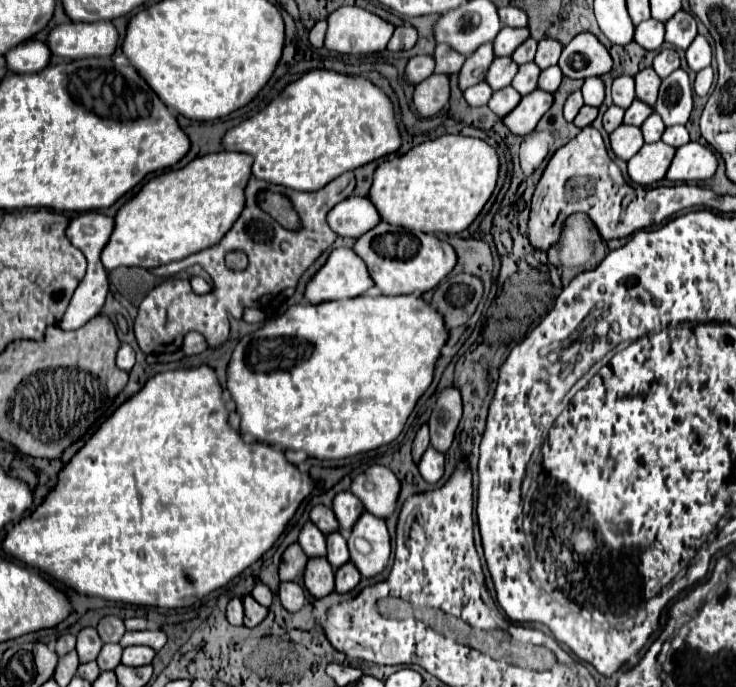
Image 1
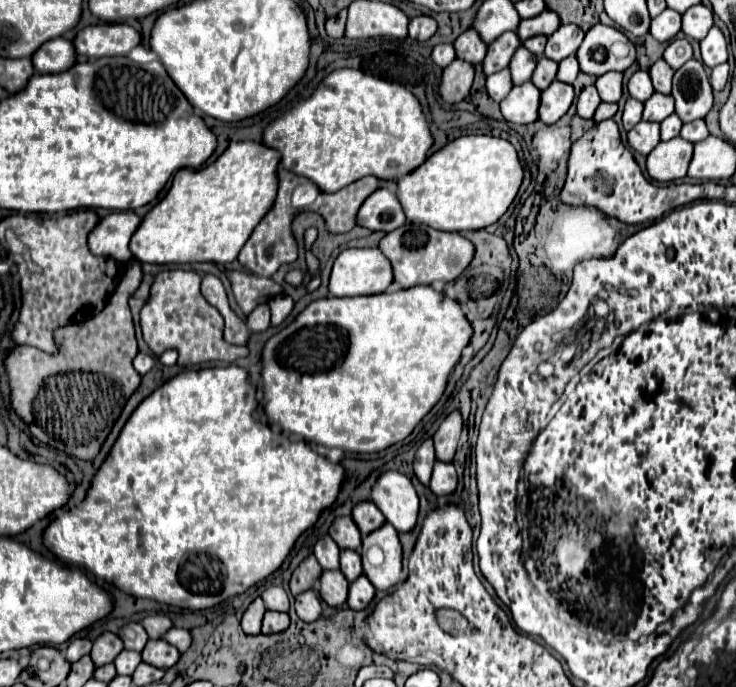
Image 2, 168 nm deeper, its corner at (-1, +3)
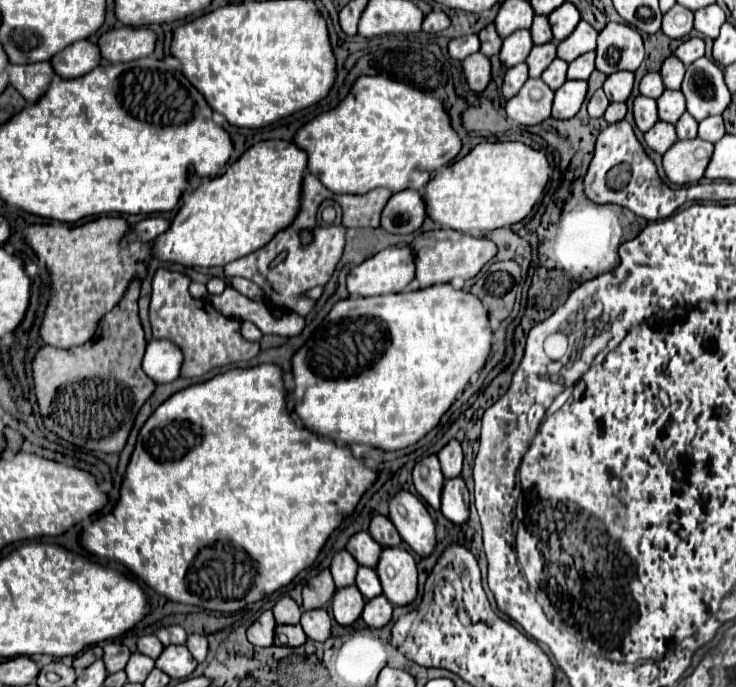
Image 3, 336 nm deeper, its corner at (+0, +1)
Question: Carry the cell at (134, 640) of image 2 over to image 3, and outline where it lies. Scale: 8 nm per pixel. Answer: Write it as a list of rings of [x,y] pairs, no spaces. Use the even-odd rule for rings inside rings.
[[[145,634],[145,636],[139,636],[137,638],[137,650],[145,656],[151,656],[151,658],[157,658],[159,652],[163,650],[163,644],[153,636],[153,634]]]

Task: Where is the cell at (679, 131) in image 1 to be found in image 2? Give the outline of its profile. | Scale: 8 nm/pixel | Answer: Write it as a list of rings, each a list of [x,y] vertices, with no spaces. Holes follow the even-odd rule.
[[[694,120],[694,122],[684,124],[680,136],[684,140],[690,140],[690,142],[700,142],[700,140],[708,138],[710,132],[708,132],[708,126],[706,126],[706,120]]]

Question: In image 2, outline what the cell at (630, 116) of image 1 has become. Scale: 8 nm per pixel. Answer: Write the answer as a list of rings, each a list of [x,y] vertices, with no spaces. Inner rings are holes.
[[[656,92],[656,94],[652,94],[652,98],[648,98],[644,102],[644,120],[662,122],[670,114],[674,114],[672,96],[666,96],[666,94],[658,94]]]

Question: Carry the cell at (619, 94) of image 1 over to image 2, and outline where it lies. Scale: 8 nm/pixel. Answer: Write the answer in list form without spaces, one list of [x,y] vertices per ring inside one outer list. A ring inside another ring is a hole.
[[[636,72],[630,82],[628,82],[628,92],[632,98],[638,98],[638,100],[648,100],[656,90],[652,90],[652,80],[650,80],[650,74],[648,72]]]

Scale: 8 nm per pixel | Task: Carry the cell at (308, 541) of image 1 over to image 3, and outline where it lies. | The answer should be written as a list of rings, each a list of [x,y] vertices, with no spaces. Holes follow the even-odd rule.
[[[337,550],[331,558],[331,576],[335,580],[337,588],[343,586],[351,586],[355,582],[355,568],[357,568],[357,560],[347,552],[347,550]]]

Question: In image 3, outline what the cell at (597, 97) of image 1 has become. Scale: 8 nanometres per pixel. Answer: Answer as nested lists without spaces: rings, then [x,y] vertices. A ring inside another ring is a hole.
[[[613,72],[607,76],[603,90],[611,102],[625,102],[633,90],[633,72]]]

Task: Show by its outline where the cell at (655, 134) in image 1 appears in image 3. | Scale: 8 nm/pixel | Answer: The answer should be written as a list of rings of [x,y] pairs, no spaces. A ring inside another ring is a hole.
[[[685,112],[685,114],[677,120],[675,130],[677,130],[677,138],[679,138],[679,140],[683,140],[683,138],[695,138],[695,136],[697,136],[697,120],[695,120],[689,112]]]

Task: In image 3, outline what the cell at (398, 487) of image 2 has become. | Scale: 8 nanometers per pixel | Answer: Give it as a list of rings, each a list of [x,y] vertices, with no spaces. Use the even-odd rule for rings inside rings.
[[[399,490],[389,502],[389,520],[395,524],[399,536],[419,554],[427,556],[435,548],[435,524],[415,494]]]

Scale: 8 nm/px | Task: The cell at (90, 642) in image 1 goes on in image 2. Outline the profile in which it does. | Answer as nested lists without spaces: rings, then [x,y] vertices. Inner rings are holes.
[[[104,632],[94,642],[94,648],[92,648],[90,656],[92,656],[96,666],[104,666],[104,664],[114,662],[114,658],[116,658],[116,654],[120,654],[120,650],[124,650],[122,640],[116,634],[112,634],[112,632]]]

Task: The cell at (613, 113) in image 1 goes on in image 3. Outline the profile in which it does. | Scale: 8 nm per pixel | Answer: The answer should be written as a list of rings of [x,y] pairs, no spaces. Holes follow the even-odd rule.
[[[637,96],[633,102],[633,118],[635,118],[635,126],[641,132],[647,132],[659,118],[657,118],[657,104],[653,98],[645,98],[645,96]]]

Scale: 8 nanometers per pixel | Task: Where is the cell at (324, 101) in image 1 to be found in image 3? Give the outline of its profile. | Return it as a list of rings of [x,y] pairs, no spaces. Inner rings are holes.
[[[359,76],[355,80],[355,84],[351,86],[351,92],[341,100],[341,104],[337,104],[335,108],[331,108],[327,112],[321,112],[319,116],[315,116],[313,120],[309,120],[305,126],[301,126],[297,130],[297,134],[293,136],[293,144],[297,148],[301,148],[303,152],[307,152],[307,156],[309,156],[309,160],[307,160],[307,172],[313,174],[313,176],[317,176],[323,182],[323,186],[327,190],[331,190],[333,194],[363,194],[363,192],[369,192],[371,188],[377,188],[377,186],[389,188],[391,192],[399,192],[399,190],[421,190],[423,184],[429,180],[429,176],[437,168],[441,168],[443,164],[449,164],[457,156],[457,152],[461,150],[461,140],[455,134],[455,130],[449,126],[449,116],[445,114],[441,100],[437,100],[437,98],[433,98],[429,94],[423,94],[423,92],[419,92],[419,90],[415,90],[415,88],[411,88],[407,84],[395,82],[395,80],[387,78],[387,76]]]

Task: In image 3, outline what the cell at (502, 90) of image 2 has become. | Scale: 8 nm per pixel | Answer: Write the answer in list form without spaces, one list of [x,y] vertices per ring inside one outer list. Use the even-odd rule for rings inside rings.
[[[517,64],[517,66],[509,68],[509,70],[505,72],[505,78],[503,78],[501,96],[503,96],[505,100],[513,98],[513,96],[519,92],[519,88],[525,84],[527,78],[529,78],[529,76],[527,76],[527,64]]]

